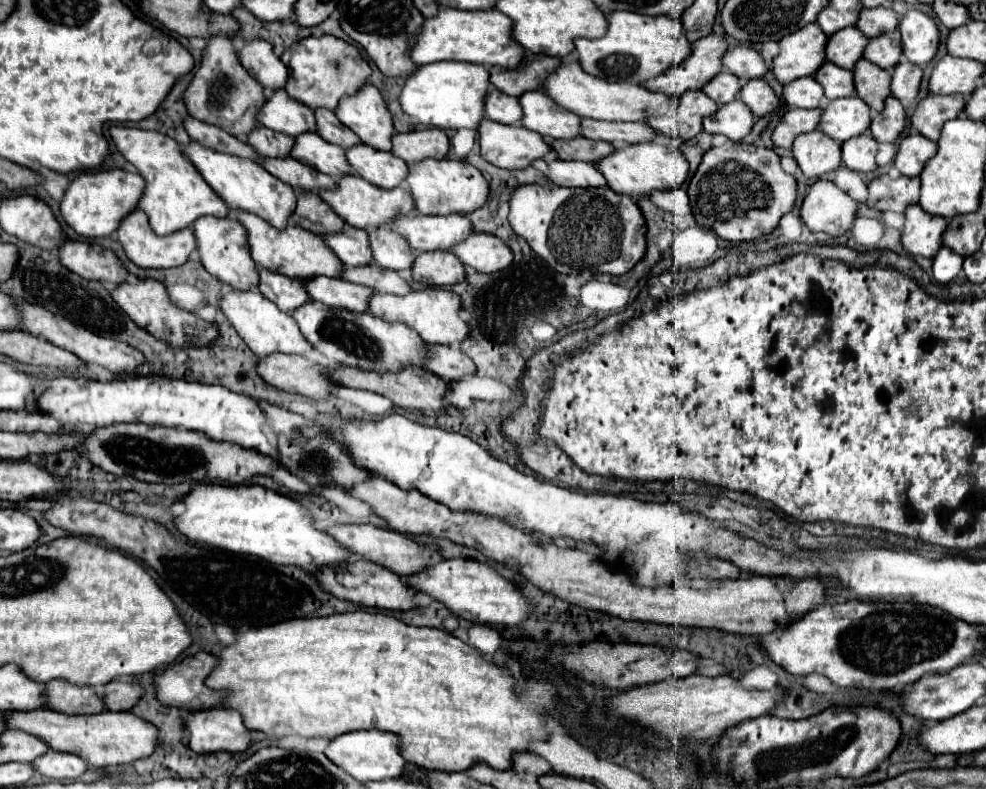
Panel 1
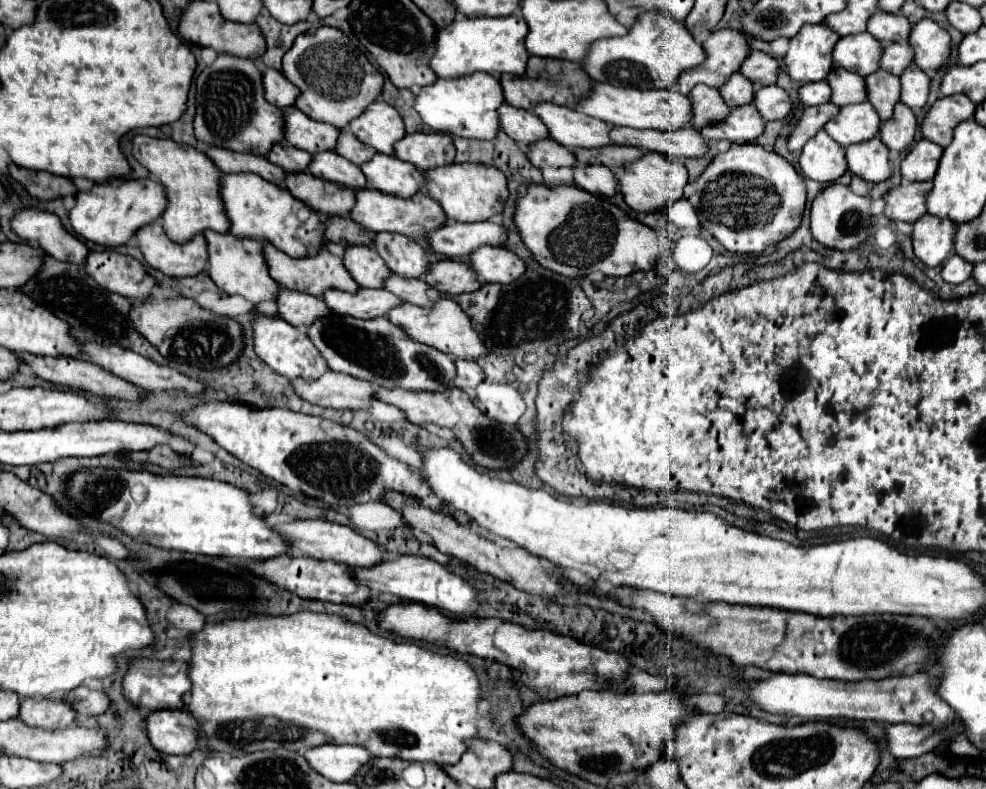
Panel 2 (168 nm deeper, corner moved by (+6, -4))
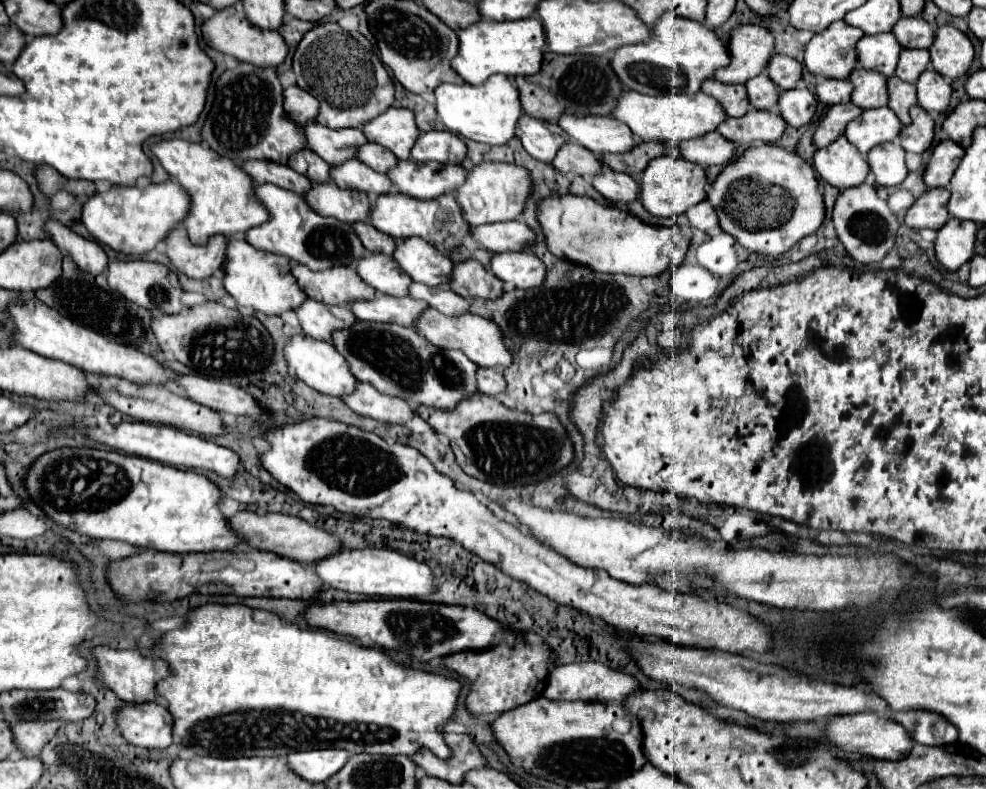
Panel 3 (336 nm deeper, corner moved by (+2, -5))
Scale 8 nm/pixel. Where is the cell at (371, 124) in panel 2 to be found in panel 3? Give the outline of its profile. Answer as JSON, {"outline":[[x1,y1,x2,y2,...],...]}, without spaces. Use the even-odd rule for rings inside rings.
{"outline":[[391,106,381,116,365,122,363,134,369,142,391,150,399,160,407,160,409,150,419,136,419,130,411,110]]}

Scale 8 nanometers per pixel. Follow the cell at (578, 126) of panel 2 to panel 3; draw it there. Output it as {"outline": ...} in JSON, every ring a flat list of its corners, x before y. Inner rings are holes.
{"outline":[[563,114,557,122,571,140,591,150,595,156,603,152,631,150,633,132,627,124,611,116,573,116]]}

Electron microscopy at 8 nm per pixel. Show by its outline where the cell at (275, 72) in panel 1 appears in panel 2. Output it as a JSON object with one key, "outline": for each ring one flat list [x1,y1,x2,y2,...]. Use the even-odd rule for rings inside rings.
{"outline":[[275,69,263,71,263,85,265,85,267,101,277,105,283,111,293,107,295,97,299,97,299,89,295,85,291,85,291,81,287,81,283,73,279,73]]}

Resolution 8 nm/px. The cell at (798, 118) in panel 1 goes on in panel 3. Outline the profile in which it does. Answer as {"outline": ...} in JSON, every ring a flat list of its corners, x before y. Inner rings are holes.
{"outline":[[853,104,831,106,829,112,825,114,823,122,819,124,819,128,813,134,813,146,823,148,823,146,831,144,839,134,843,134,847,122,851,122,859,114,861,114,861,108,857,108]]}

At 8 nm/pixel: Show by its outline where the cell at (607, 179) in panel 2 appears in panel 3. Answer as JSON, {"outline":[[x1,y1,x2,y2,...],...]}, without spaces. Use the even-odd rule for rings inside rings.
{"outline":[[603,170,593,176,593,188,611,202,633,202,637,198,637,182,623,172]]}

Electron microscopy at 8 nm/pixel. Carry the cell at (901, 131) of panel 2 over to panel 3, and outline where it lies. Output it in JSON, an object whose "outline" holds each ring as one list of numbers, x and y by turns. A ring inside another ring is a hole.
{"outline":[[913,106,909,114,911,114,911,124,901,128,899,142,905,152,923,154,933,142,933,126,935,124,921,106]]}

